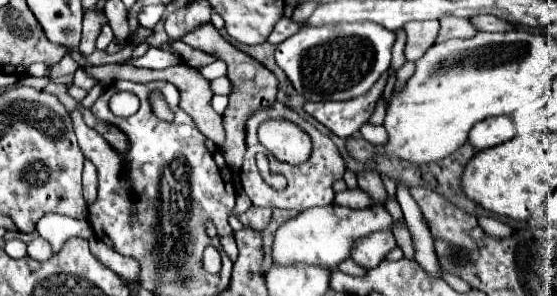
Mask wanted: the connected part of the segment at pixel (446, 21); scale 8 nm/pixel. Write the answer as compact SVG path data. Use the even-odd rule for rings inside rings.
M442 16L440 18L440 34L436 42L444 42L450 38L472 38L476 34L476 26L470 22L470 18L458 18L458 16Z

